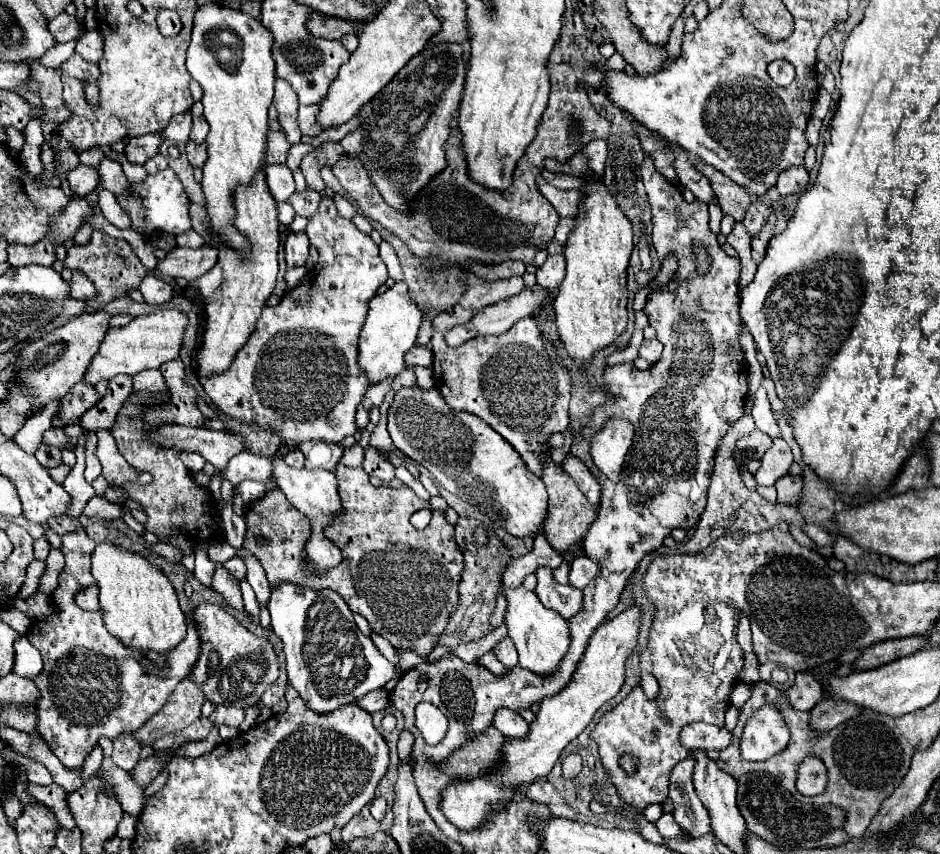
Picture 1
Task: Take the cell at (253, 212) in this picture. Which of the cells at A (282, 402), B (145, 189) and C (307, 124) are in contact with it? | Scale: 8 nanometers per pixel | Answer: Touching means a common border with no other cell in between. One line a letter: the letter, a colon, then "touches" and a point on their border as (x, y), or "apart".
A: touches (239, 347)
B: apart
C: apart

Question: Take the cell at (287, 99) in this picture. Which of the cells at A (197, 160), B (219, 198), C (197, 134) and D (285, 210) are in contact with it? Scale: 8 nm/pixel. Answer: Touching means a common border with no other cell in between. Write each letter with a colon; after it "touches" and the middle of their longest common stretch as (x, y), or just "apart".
A: apart
B: touches (273, 93)
C: apart
D: apart

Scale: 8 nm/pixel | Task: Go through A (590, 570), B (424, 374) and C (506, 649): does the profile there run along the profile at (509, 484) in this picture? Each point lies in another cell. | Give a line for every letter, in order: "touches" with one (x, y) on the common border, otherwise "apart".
A: apart
B: touches (423, 389)
C: apart

